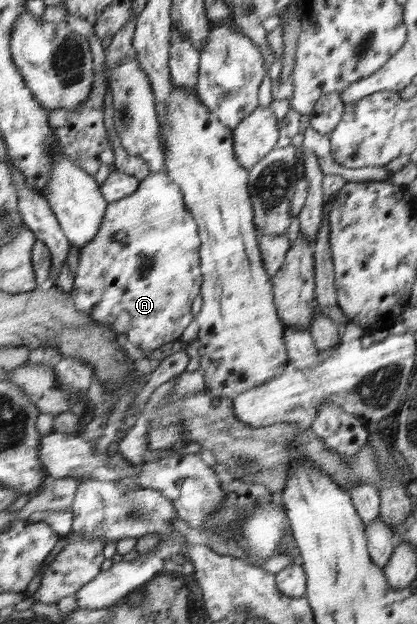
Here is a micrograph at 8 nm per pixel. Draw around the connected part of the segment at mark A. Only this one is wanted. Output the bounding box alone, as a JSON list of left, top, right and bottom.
[69,165,201,352]

